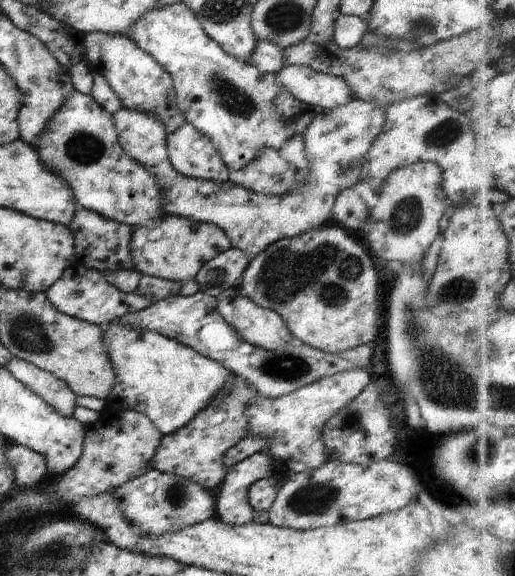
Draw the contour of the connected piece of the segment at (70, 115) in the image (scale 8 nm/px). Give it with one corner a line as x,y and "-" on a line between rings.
74,89
72,97
68,97
58,113
54,113
41,139
32,147
42,163
68,184
72,197
83,208
133,228
155,224
152,219
158,222
158,217
165,215
162,205
166,199
160,191
160,182
124,153
118,143
112,114
98,105
92,96

